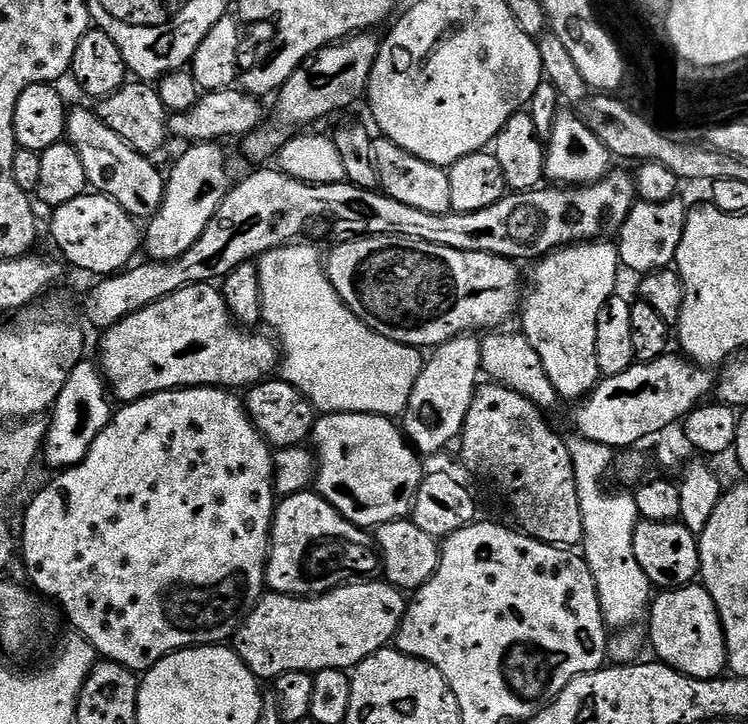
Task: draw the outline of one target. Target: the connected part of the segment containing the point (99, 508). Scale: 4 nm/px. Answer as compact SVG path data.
M177 386L171 392L149 392L140 400L134 400L123 405L124 409L117 411L112 417L112 421L105 426L102 434L94 438L94 442L88 448L86 458L78 462L72 468L65 468L56 476L32 501L28 504L28 509L24 512L24 540L22 536L22 556L24 552L24 564L28 567L28 576L32 579L31 587L35 589L41 597L49 601L57 600L62 611L68 615L68 620L73 624L75 631L83 636L97 653L105 660L112 660L116 664L126 666L130 671L137 674L149 672L162 658L169 656L171 652L180 652L183 648L199 648L201 646L220 646L231 641L236 635L241 620L245 620L252 608L261 596L266 592L266 569L268 567L268 546L272 539L272 516L276 512L278 497L276 485L274 483L274 469L272 466L273 449L264 440L263 434L252 424L248 416L248 410L243 399L231 396L231 391L220 386Z

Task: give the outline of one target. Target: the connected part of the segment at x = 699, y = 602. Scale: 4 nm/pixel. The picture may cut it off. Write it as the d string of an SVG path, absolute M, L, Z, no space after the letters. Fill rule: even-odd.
M693 582L687 584L684 588L674 588L671 590L664 590L659 593L651 601L650 604L650 617L652 616L652 621L649 622L648 628L652 631L652 648L657 652L659 659L663 663L669 664L674 670L678 670L682 674L686 674L690 678L698 678L699 680L715 680L717 678L723 677L725 675L726 669L728 668L728 647L724 641L724 627L720 621L720 615L718 610L714 606L714 598L710 598L710 594L701 586L699 583Z

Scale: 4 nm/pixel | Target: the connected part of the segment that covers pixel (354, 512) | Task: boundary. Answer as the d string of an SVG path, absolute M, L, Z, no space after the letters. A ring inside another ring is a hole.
M330 412L317 419L312 427L310 444L316 462L315 491L326 502L330 502L330 506L334 506L342 518L357 524L359 528L375 530L381 524L405 519L411 513L416 491L426 472L420 469L421 457L408 443L395 419L371 416L365 412Z

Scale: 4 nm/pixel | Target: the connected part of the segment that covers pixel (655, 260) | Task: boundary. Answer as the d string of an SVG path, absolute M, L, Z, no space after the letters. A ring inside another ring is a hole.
M677 198L666 202L638 202L632 207L618 233L620 263L625 269L633 268L639 274L647 274L657 268L669 267L675 261L690 211L689 205L684 205L682 200Z

